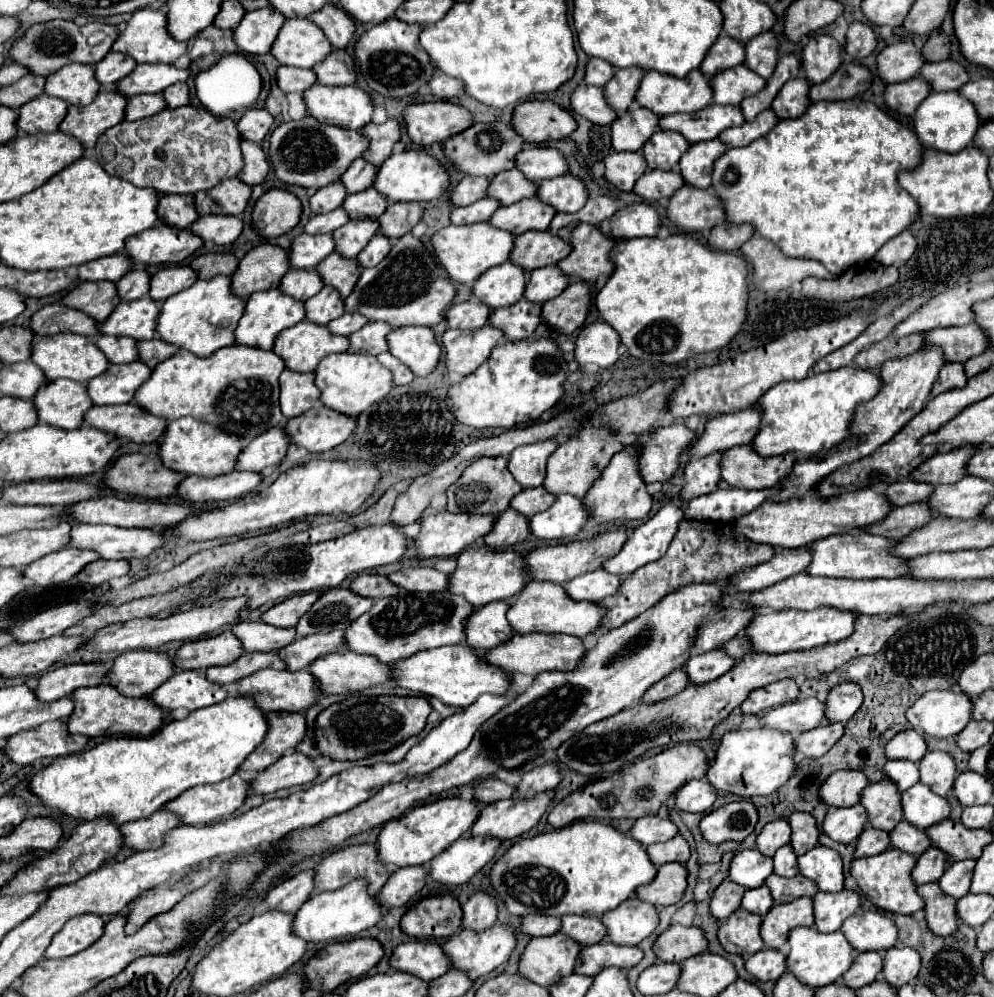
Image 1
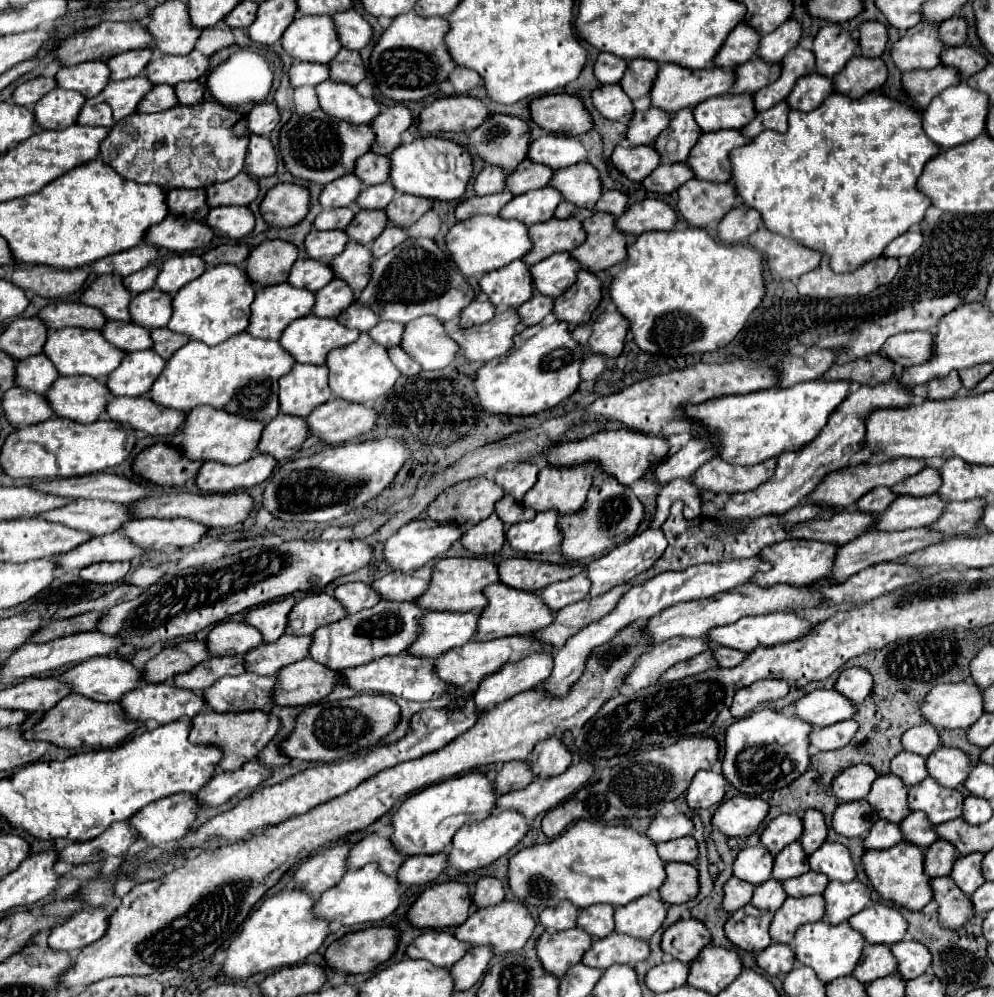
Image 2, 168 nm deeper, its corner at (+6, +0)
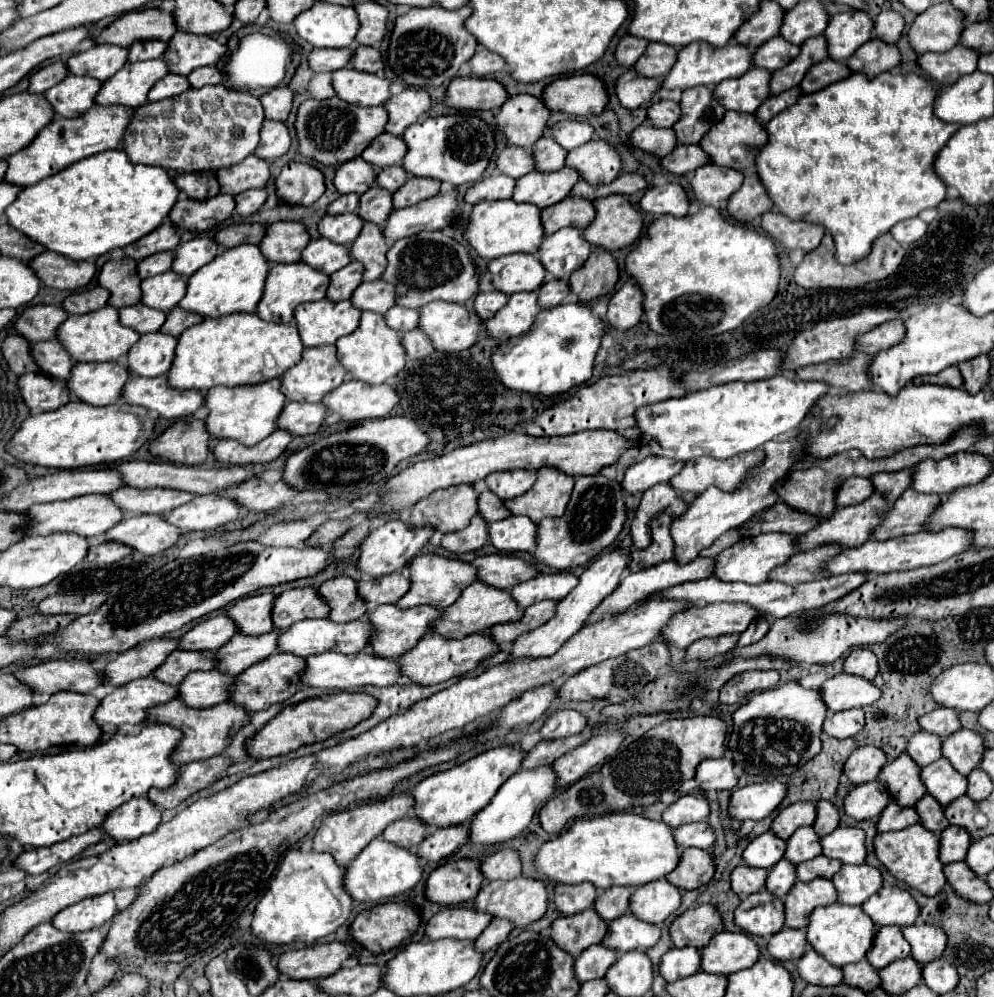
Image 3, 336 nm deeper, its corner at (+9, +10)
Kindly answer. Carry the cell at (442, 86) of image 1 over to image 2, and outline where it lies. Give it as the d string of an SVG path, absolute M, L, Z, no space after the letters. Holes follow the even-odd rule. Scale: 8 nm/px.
M456 68L452 70L452 74L448 76L448 80L452 82L456 94L468 94L468 90L480 86L480 76L474 70L464 70L464 68Z

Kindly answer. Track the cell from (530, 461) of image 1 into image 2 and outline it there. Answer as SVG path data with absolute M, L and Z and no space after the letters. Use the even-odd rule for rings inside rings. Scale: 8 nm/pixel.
M520 462L510 470L500 468L494 480L504 488L506 494L514 496L516 500L522 500L522 496L536 484L536 476L538 476L538 466L534 462Z

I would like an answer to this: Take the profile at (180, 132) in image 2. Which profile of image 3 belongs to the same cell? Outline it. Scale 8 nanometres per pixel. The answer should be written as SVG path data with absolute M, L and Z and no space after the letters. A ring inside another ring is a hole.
M223 84L189 88L179 96L137 108L121 146L135 164L171 168L179 174L219 170L255 152L263 120L261 100L247 90L243 92Z

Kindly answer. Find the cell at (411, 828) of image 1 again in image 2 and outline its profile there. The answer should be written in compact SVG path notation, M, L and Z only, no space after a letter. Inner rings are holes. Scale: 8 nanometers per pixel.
M464 774L460 778L432 784L422 792L408 796L396 810L392 816L394 832L390 834L390 842L404 858L444 852L456 830L460 830L466 822L484 820L490 816L496 798L498 796L492 790L492 782L484 774Z

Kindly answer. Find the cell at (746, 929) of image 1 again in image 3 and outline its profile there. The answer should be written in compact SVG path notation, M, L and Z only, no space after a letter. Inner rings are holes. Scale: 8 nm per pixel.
M767 890L751 894L735 910L735 922L749 934L773 936L785 924L783 900Z

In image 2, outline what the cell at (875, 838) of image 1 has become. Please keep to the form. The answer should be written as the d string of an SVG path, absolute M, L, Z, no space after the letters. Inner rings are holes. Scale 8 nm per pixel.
M878 820L870 828L868 836L864 838L864 850L870 850L870 848L892 848L900 840L902 840L902 834L900 834L898 824L890 824L890 822Z

